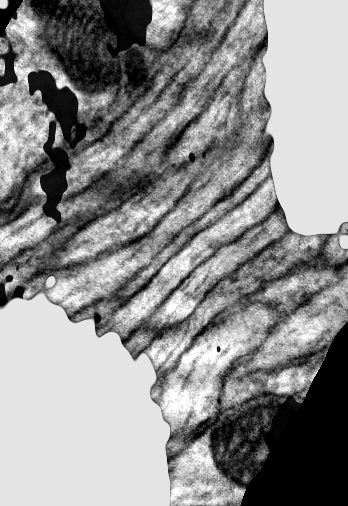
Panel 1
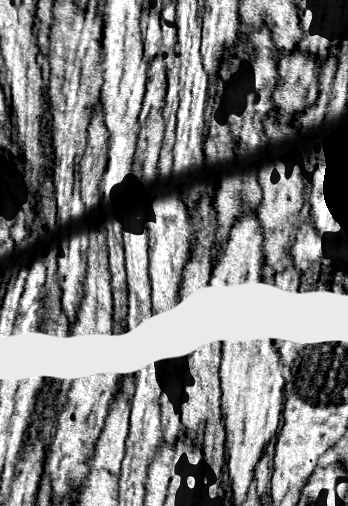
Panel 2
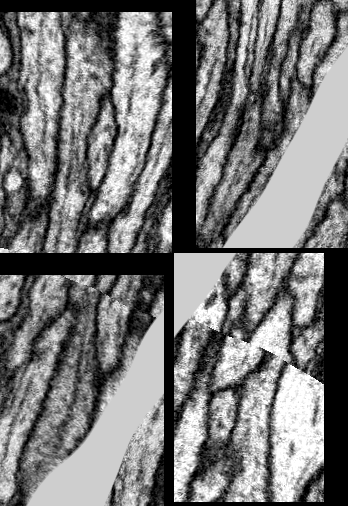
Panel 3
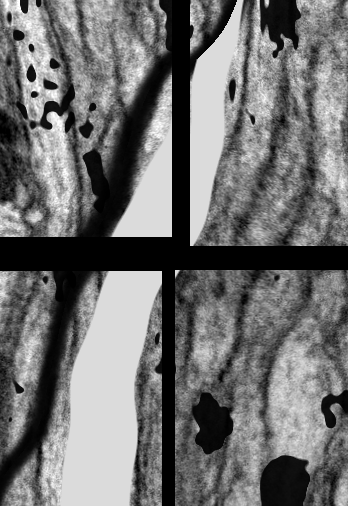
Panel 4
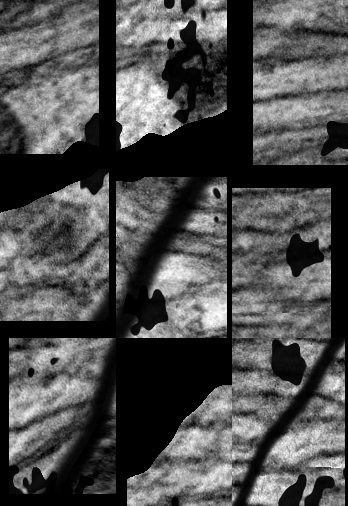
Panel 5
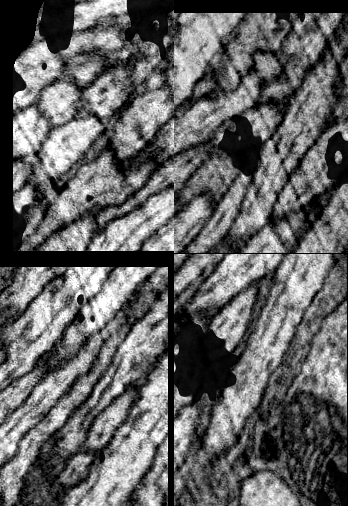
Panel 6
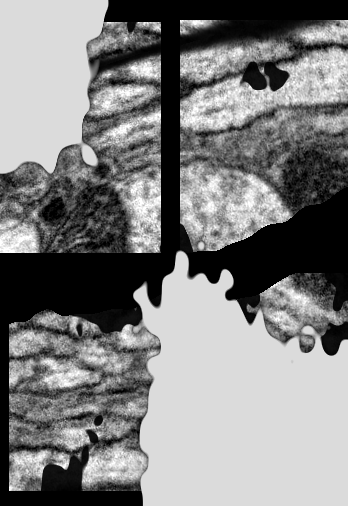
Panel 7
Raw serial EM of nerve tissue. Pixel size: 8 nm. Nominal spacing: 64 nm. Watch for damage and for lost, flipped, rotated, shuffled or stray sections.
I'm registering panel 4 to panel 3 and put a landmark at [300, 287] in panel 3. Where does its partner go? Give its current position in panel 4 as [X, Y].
[332, 276]

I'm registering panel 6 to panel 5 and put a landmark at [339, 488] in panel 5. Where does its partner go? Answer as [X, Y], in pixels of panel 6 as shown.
[281, 235]

